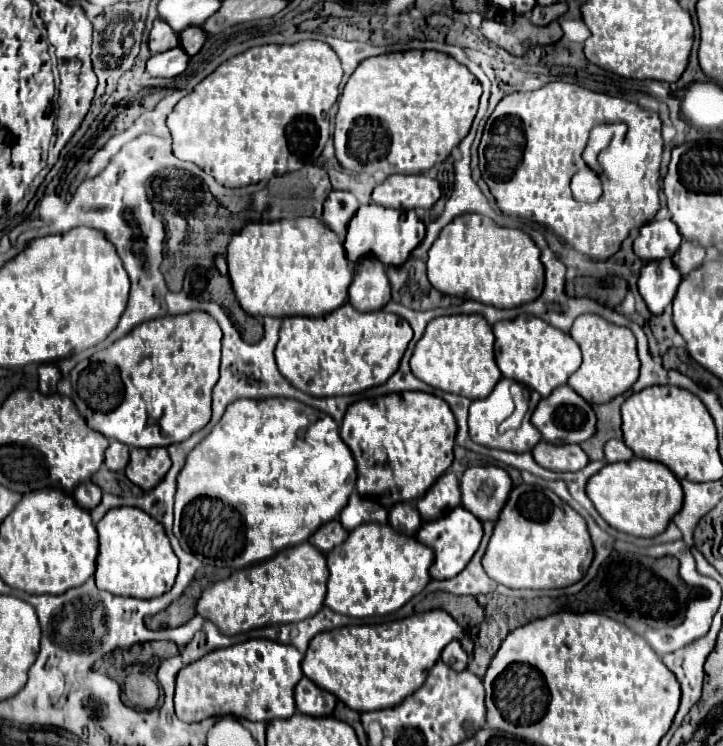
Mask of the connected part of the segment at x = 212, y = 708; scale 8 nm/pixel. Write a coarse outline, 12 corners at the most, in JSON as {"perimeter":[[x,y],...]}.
{"perimeter":[[258,638],[176,676],[176,716],[290,718],[302,654]]}

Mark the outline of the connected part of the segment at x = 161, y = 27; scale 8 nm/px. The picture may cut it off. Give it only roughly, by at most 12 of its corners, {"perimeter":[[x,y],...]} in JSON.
{"perimeter":[[154,20],[148,48],[152,54],[178,46],[178,34]]}

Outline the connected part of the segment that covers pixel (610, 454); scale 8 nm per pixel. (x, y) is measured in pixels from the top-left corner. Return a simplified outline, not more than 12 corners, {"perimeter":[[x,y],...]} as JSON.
{"perimeter":[[608,440],[606,462],[630,460],[634,454],[622,440]]}

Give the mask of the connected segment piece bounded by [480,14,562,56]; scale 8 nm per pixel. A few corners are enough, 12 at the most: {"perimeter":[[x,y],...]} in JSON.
{"perimeter":[[526,14],[512,26],[484,18],[480,30],[514,56],[562,38],[558,22],[534,26]]}

